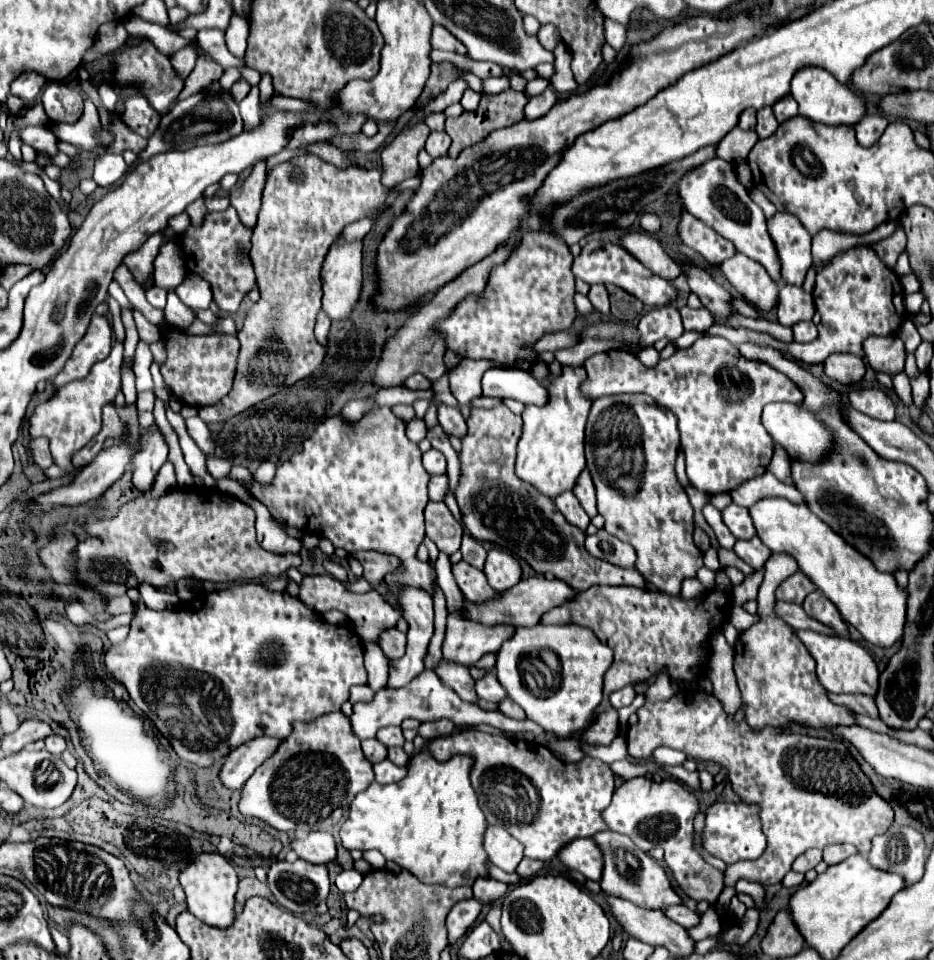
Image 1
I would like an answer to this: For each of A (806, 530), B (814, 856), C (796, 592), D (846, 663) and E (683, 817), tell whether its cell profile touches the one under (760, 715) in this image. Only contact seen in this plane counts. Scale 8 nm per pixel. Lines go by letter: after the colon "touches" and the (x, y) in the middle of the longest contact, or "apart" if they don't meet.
A: touches (790, 557)
B: apart
C: touches (781, 581)
D: touches (813, 660)
E: apart

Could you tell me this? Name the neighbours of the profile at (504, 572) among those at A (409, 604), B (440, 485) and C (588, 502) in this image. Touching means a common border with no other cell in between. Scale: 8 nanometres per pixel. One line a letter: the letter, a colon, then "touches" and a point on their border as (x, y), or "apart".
A: apart
B: apart
C: apart

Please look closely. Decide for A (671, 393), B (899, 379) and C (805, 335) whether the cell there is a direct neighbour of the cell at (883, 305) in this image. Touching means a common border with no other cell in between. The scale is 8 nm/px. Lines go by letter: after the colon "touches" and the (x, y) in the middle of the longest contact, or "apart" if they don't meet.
A: touches (723, 338)
B: apart
C: touches (811, 341)

